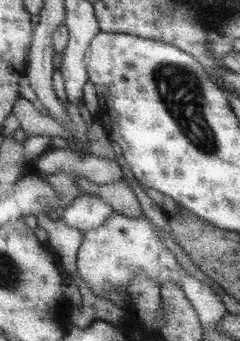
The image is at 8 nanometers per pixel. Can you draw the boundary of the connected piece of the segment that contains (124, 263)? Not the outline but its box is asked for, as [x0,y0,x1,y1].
[76,212,186,297]

